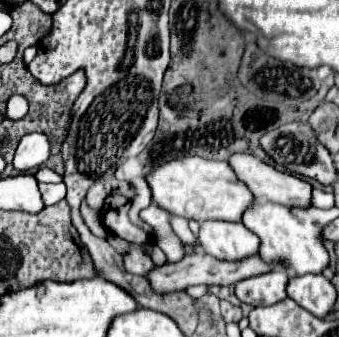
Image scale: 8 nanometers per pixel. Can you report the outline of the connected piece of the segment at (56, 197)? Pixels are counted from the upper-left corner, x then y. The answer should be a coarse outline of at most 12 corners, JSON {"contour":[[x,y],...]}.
{"contour":[[40,183],[46,205],[54,205],[66,197],[66,185]]}

